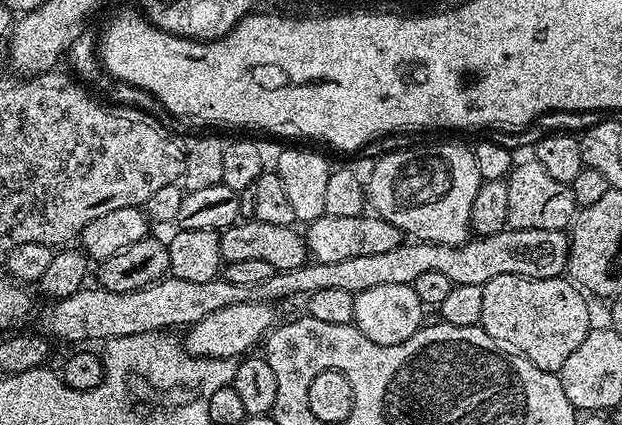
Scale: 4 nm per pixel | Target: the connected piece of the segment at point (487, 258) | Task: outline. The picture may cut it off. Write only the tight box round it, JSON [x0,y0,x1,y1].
[38,228,571,343]

